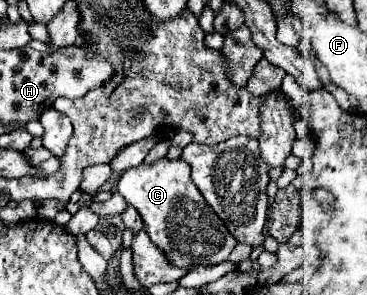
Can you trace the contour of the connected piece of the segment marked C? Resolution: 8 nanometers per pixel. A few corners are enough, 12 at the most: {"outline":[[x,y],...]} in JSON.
{"outline":[[162,157],[124,171],[118,193],[172,265],[226,261],[236,239]]}

